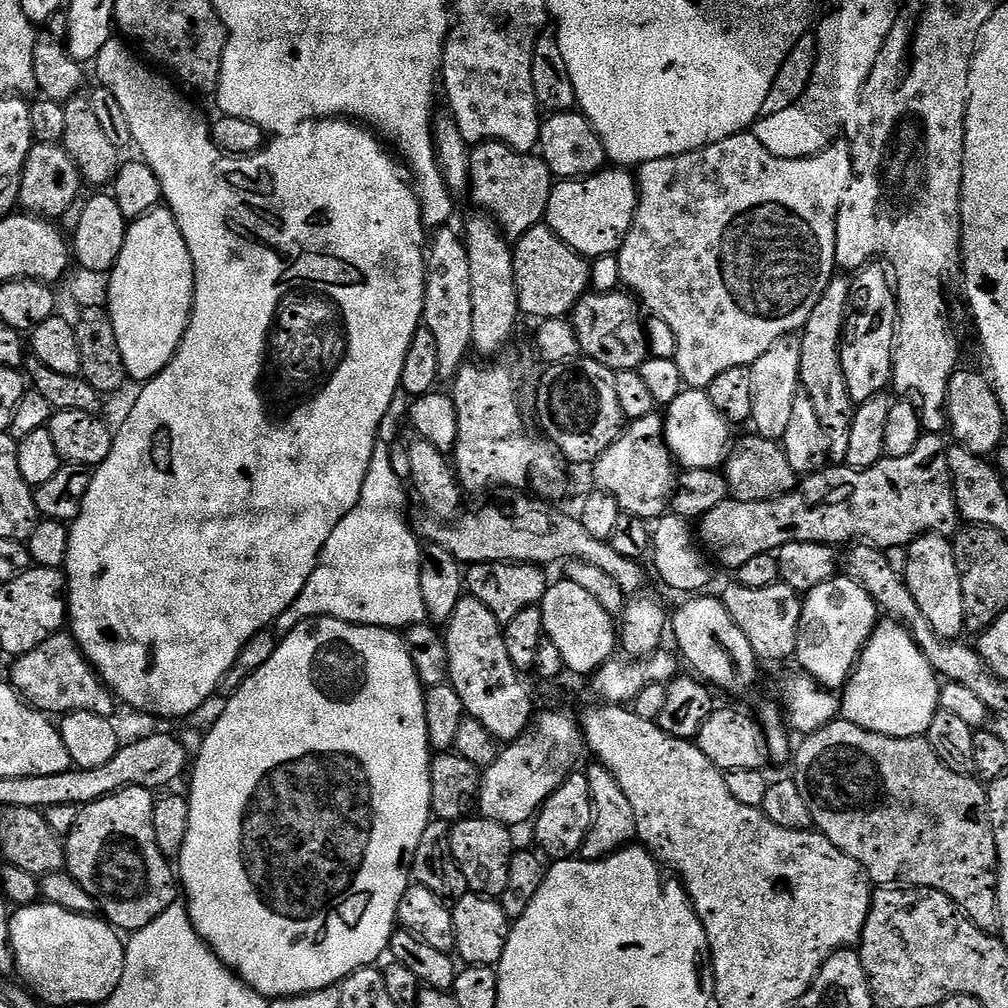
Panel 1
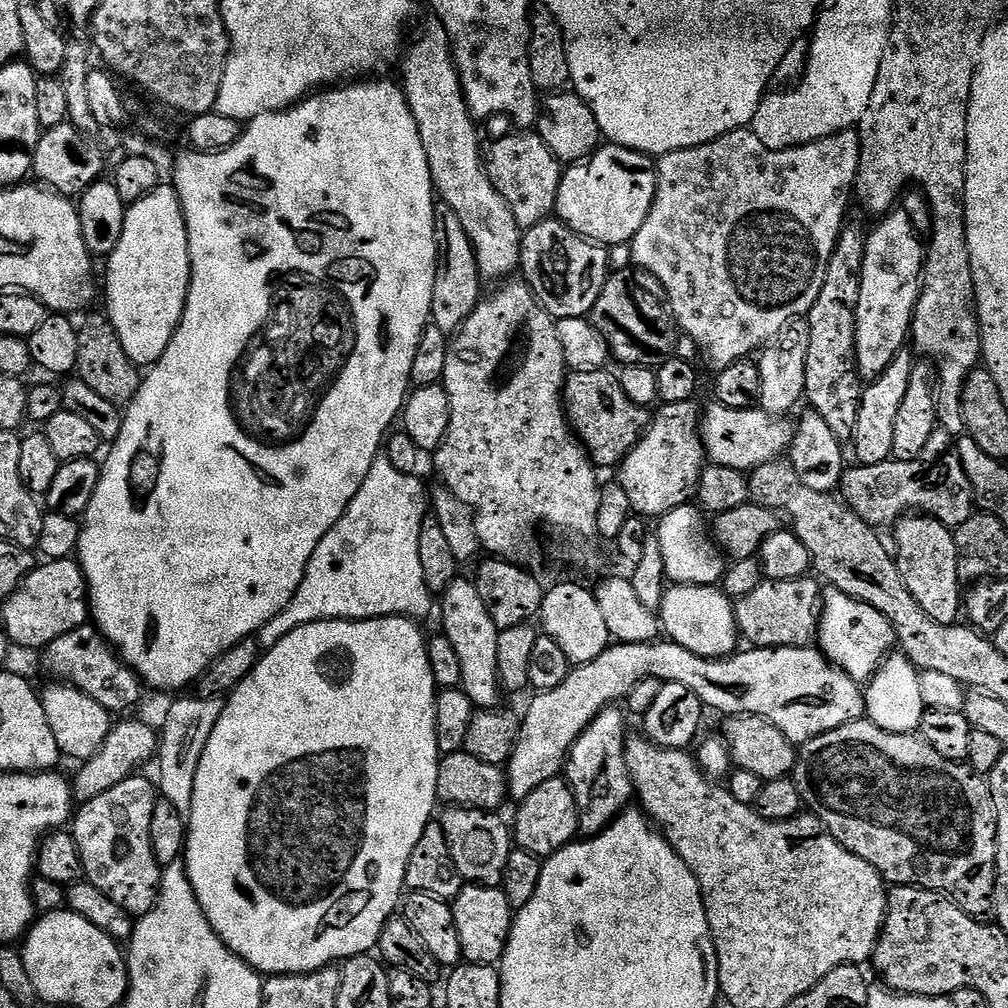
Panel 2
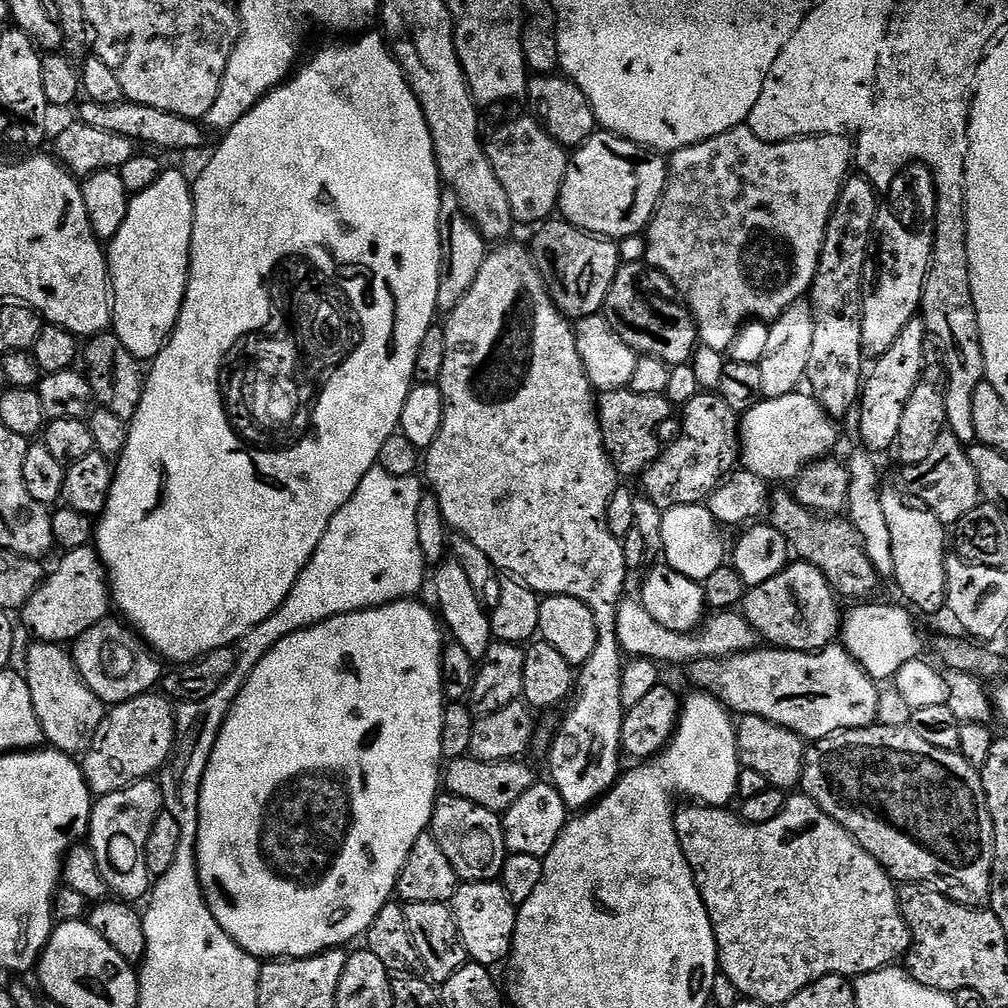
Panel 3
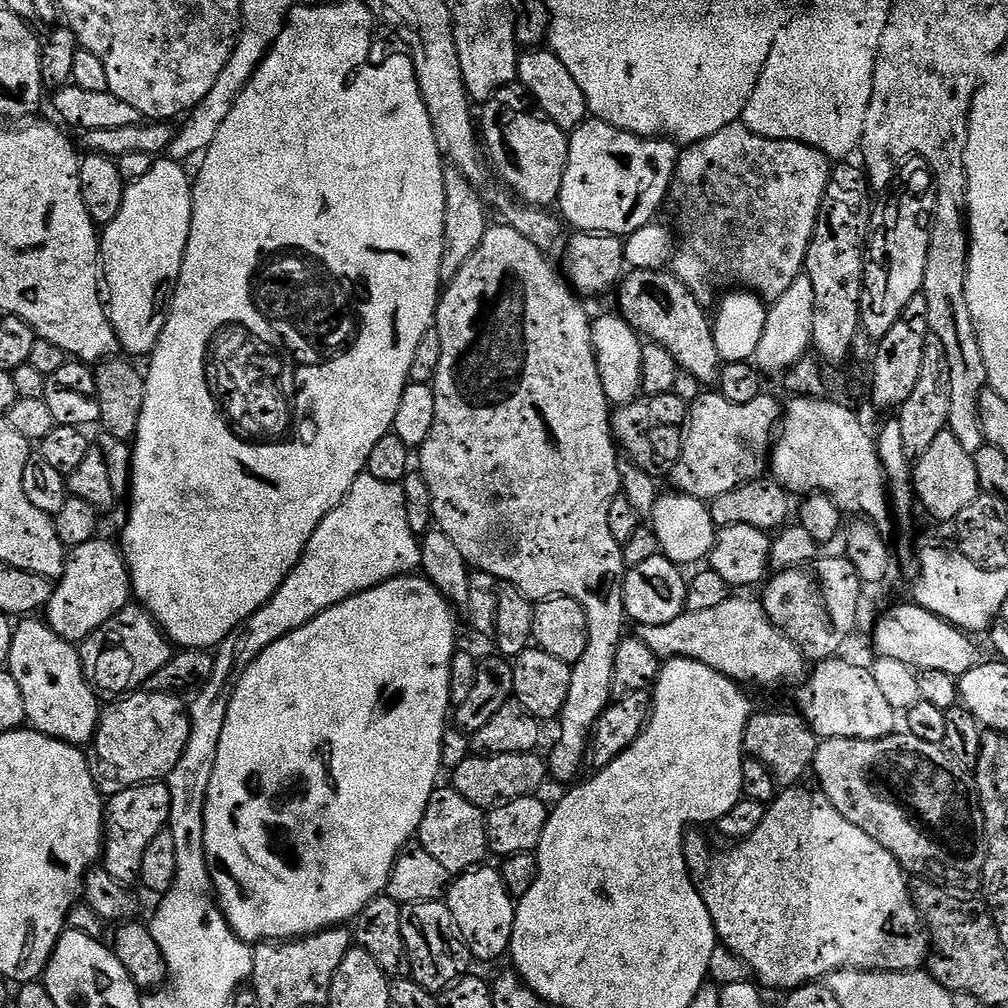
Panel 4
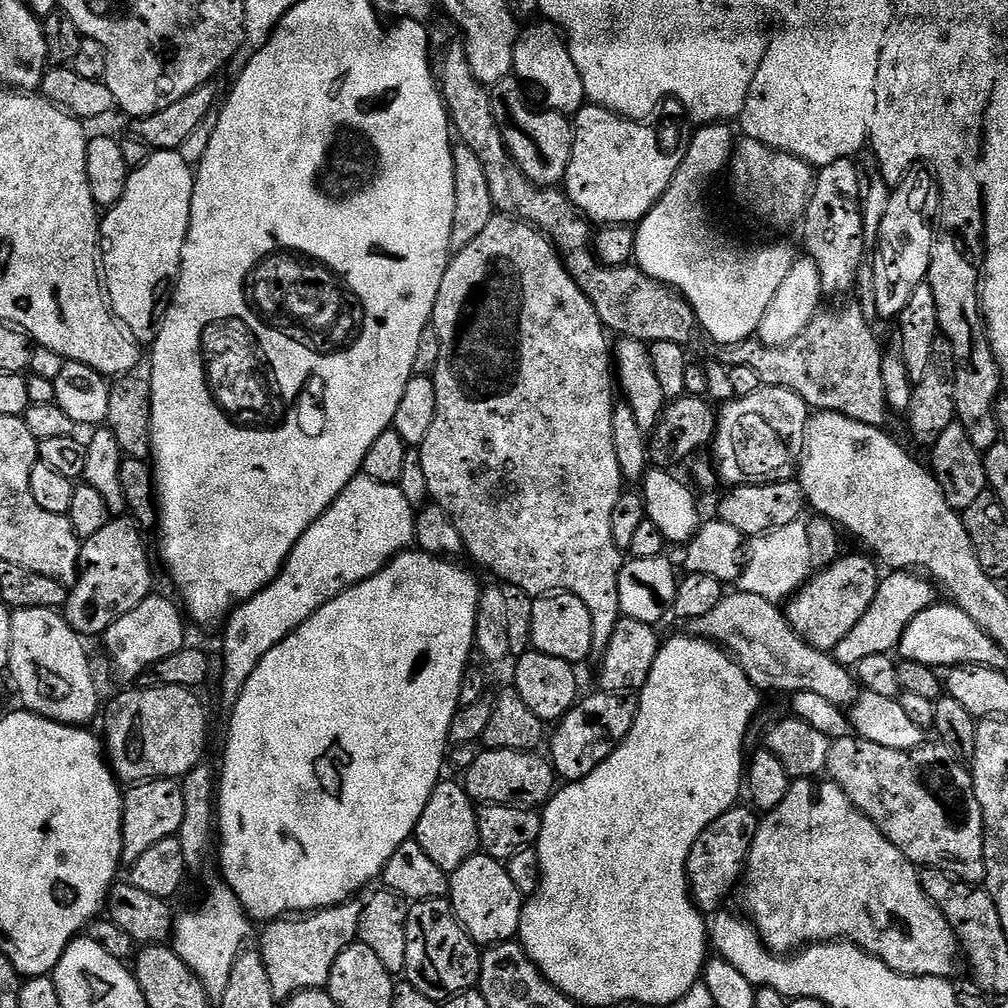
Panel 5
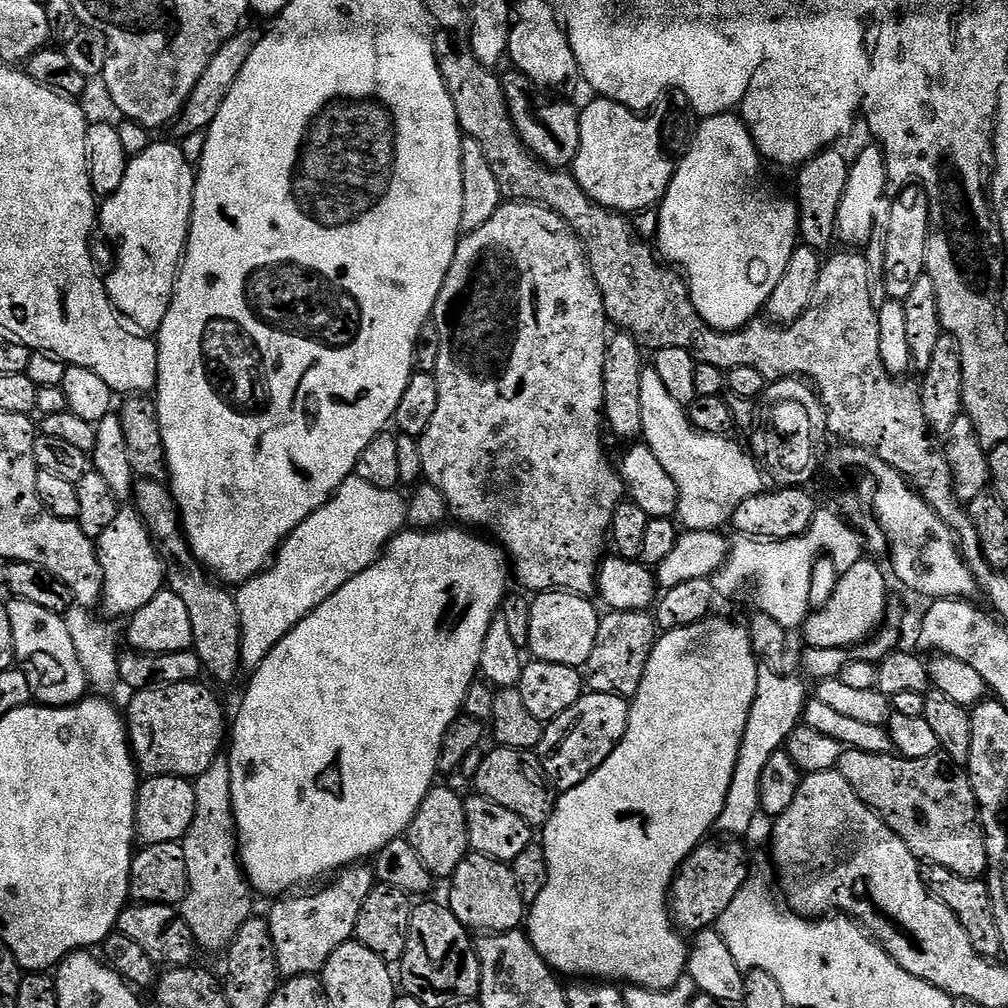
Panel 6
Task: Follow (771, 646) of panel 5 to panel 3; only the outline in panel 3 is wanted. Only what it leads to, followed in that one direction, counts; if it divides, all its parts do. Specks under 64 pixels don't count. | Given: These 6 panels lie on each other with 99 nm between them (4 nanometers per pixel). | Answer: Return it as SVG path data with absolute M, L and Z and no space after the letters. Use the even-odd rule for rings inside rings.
M636 598L621 600L616 618L616 629L621 653L641 660L654 660L664 666L667 664L686 666L693 660L705 660L715 656L735 656L737 652L753 651L758 644L756 631L739 611L720 610L709 615L702 626L693 631L675 632L666 630L662 622L654 622L654 618L646 614L643 604Z

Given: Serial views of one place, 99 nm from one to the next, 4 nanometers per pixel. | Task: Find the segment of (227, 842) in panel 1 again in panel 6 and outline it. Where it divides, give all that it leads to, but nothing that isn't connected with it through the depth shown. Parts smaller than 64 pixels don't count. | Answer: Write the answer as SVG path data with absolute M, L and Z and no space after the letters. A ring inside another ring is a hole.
M441 526L435 530L405 530L400 535L393 536L384 555L379 560L375 560L366 570L362 570L357 576L350 578L350 582L346 582L346 586L342 586L342 590L330 594L330 598L326 598L326 602L322 602L322 606L318 606L305 620L298 622L298 626L294 626L294 630L290 630L290 634L286 634L286 638L282 638L282 642L278 642L278 646L274 646L274 650L270 650L268 657L251 673L252 681L249 682L248 689L244 692L244 701L240 704L240 713L237 714L236 721L233 724L231 721L230 724L230 743L227 745L226 755L230 764L230 790L233 794L233 816L236 819L236 835L239 836L239 861L248 883L257 893L260 891L264 896L276 898L289 890L299 889L296 888L299 884L308 884L311 880L318 879L319 876L325 876L324 878L331 877L351 865L375 857L376 853L382 850L382 846L386 846L386 842L399 840L407 833L409 826L412 824L414 814L418 814L418 806L422 806L422 798L426 798L426 794L437 783L436 776L438 777L440 766L442 738L446 734L450 722L454 722L456 717L461 715L466 690L470 690L470 686L477 679L480 671L480 659L482 658L482 642L486 642L486 630L490 630L490 622L501 611L504 597L509 591L508 576L510 580L510 561L501 545L485 538L483 535L477 534L475 531L465 530L460 526L455 526L456 528L448 527Z

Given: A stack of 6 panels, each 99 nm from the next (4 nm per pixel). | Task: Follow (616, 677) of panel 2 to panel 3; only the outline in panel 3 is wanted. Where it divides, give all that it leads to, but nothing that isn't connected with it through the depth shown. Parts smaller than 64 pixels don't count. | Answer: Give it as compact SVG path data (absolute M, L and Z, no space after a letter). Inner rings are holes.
M760 646L751 652L737 652L735 656L715 656L714 658L706 658L705 660L693 660L687 671L689 671L689 678L696 683L695 687L699 689L699 691L706 692L708 695L713 696L715 700L720 701L725 708L731 710L733 713L739 714L740 716L766 718L778 726L788 728L791 732L796 732L799 736L803 736L805 741L808 742L815 742L827 736L833 736L835 732L848 732L851 728L870 728L873 724L877 723L878 720L881 689L878 687L877 681L872 680L866 675L860 663L842 646L829 646L823 648L820 652L792 652L789 648Z

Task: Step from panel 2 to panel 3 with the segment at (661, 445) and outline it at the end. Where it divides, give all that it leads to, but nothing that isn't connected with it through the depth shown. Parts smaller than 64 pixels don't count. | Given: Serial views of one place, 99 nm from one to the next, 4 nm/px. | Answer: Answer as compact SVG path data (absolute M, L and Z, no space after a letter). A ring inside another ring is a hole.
M708 390L701 391L700 395L683 405L682 412L684 421L680 424L676 441L665 452L663 449L642 474L643 495L649 496L662 510L707 501L708 495L737 467L740 460L738 412L719 394L712 393L711 396Z

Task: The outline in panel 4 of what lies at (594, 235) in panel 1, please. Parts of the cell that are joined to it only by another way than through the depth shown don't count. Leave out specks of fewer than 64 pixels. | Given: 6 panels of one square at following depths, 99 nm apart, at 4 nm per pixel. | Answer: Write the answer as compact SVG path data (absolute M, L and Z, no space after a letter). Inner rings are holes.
M595 118L585 120L584 123L579 124L577 128L571 129L568 138L568 161L566 162L566 174L562 178L562 190L560 191L560 199L558 201L559 215L563 217L571 227L573 224L573 229L575 229L576 232L599 232L609 236L626 238L630 234L634 234L634 230L642 230L642 226L651 224L657 219L656 211L658 211L663 204L665 207L666 201L668 200L668 189L672 186L672 176L676 172L676 163L680 161L680 153L681 149L677 147L671 139L635 136L633 132L615 128Z

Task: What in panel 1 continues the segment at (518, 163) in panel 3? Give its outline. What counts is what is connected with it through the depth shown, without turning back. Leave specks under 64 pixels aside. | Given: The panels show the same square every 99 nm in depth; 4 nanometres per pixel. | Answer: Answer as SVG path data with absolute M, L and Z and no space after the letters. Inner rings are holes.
M497 140L475 145L468 157L468 188L472 192L472 200L480 207L477 209L481 213L491 216L500 225L509 241L519 240L522 234L526 234L526 230L545 219L554 177L544 159L530 152L515 152Z

